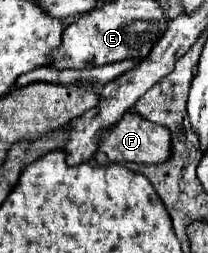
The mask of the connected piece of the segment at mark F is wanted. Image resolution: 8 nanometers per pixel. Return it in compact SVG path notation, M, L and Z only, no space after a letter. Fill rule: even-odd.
M130 110L114 128L100 134L100 146L94 154L96 162L102 166L108 164L124 164L124 162L136 162L136 164L162 164L172 156L172 142L170 132L166 126L158 126L154 122L148 122L140 118L134 110Z

